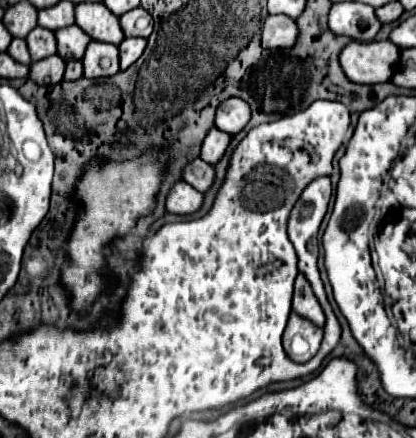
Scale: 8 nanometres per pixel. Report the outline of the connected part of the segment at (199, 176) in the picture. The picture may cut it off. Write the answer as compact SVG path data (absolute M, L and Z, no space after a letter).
M196 158L194 162L190 162L186 168L184 168L184 180L194 186L198 192L208 192L210 186L214 184L214 178L216 178L216 172L214 172L214 166L206 164L204 160Z

